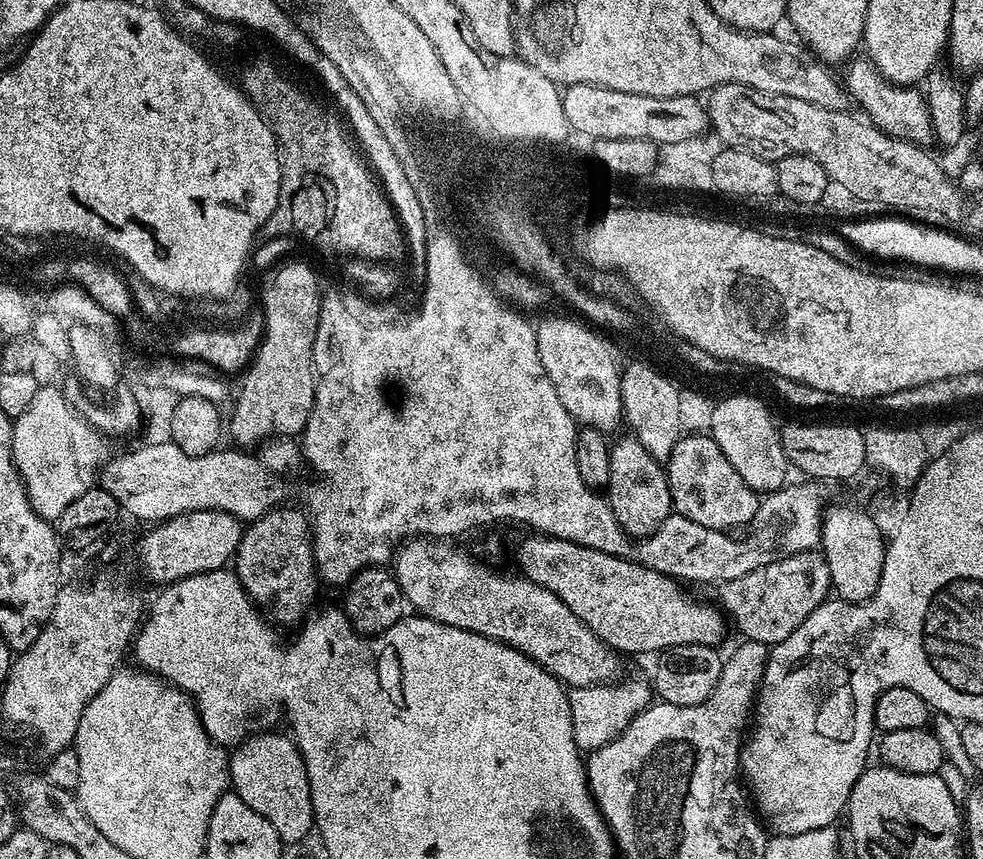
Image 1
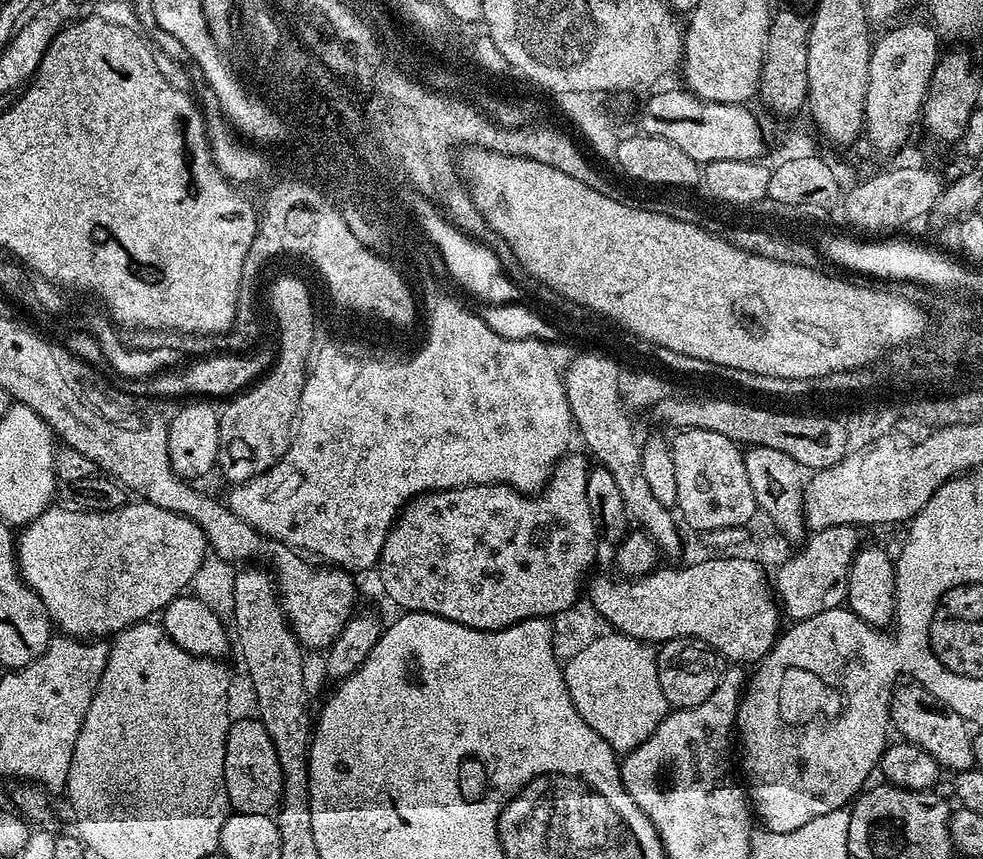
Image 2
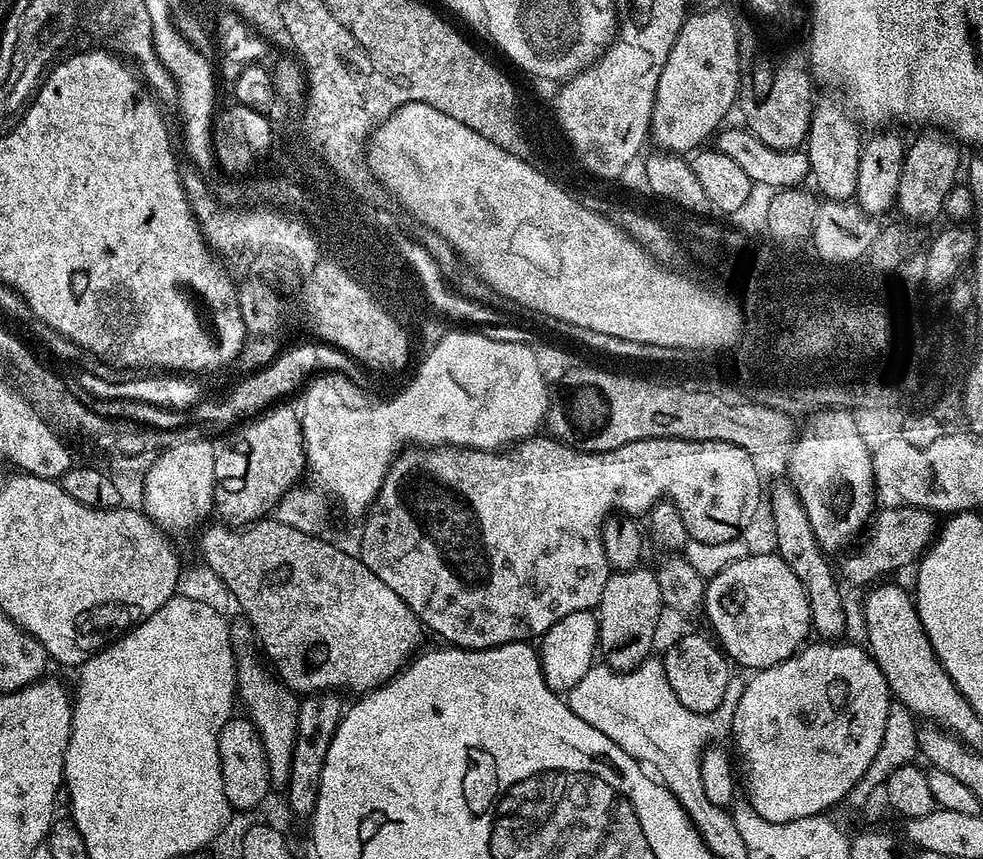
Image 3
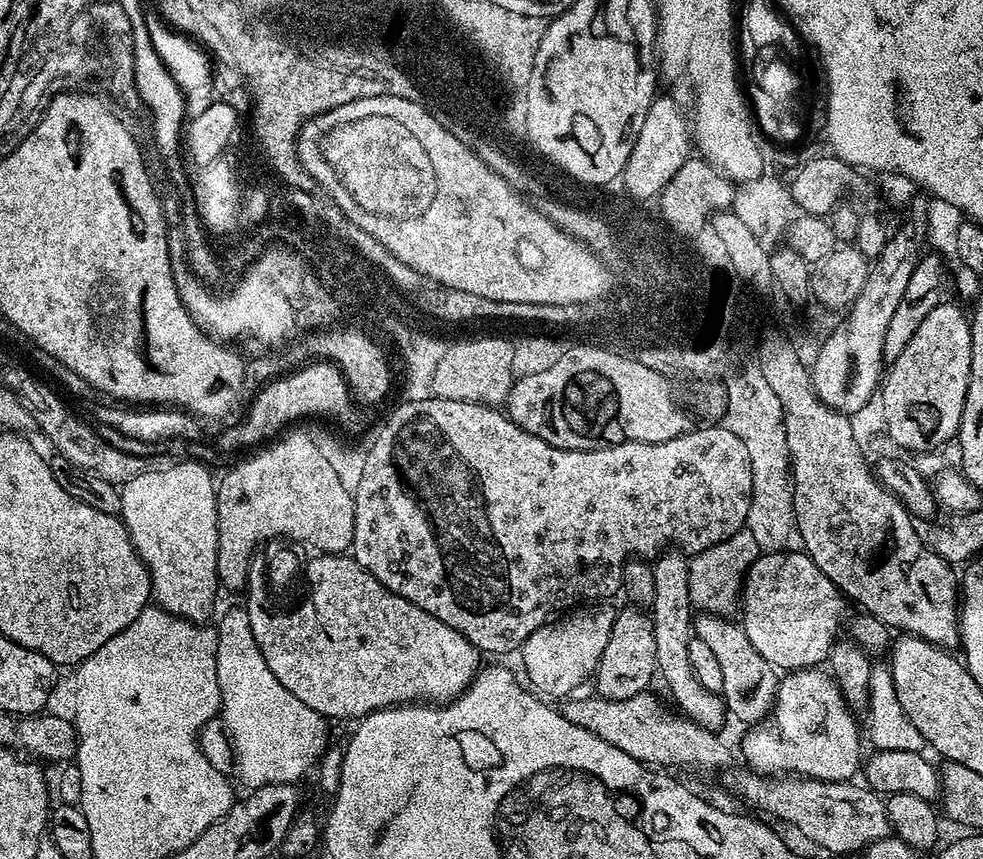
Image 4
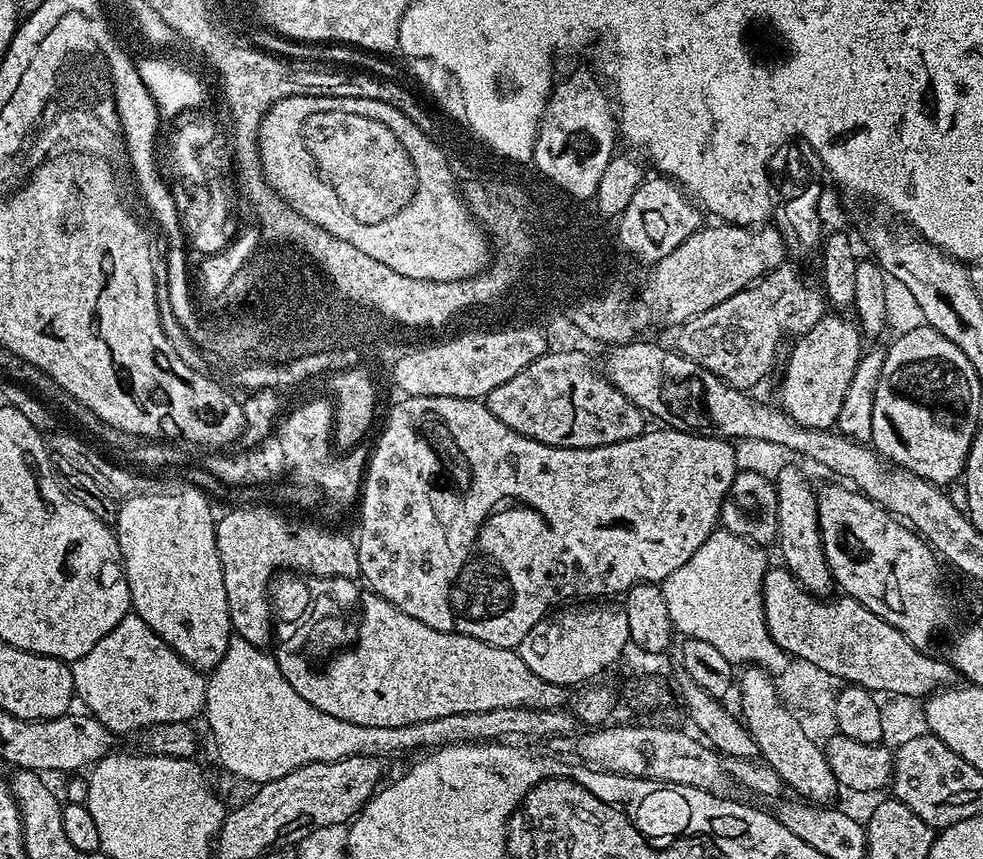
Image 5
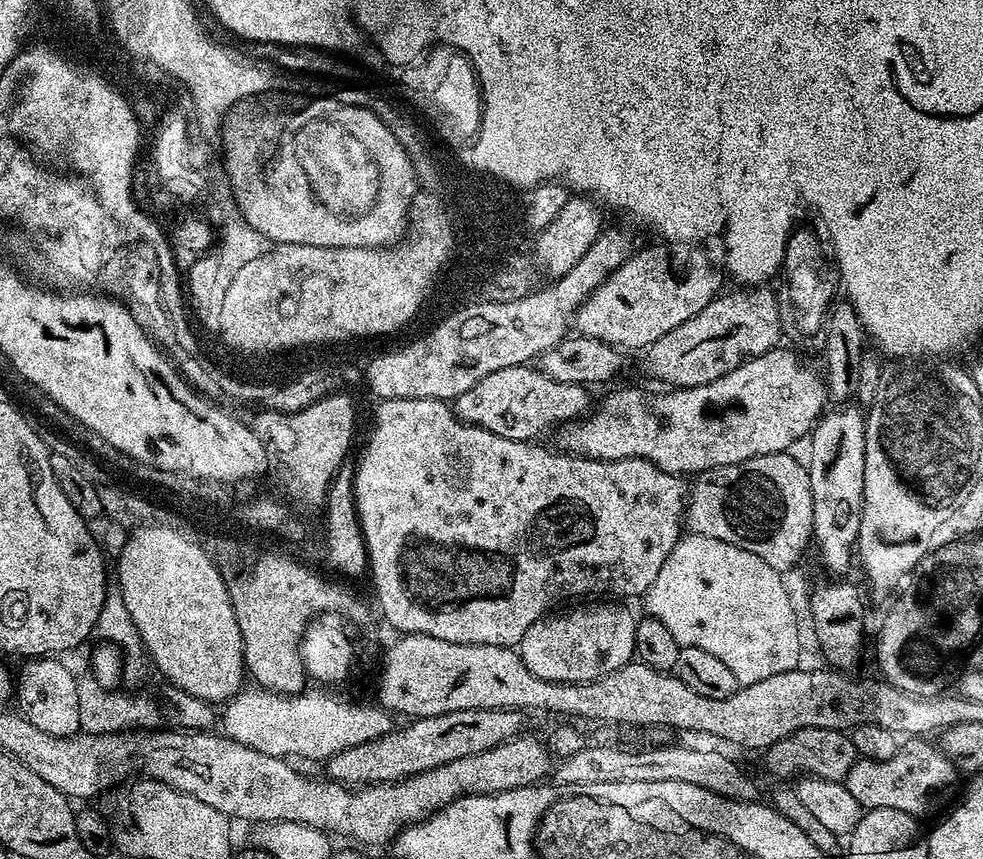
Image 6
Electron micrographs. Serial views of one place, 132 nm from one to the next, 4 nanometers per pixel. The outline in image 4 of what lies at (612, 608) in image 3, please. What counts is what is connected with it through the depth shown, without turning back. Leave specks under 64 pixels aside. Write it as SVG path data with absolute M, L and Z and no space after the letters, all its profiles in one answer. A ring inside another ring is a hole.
M631 606L623 612L617 611L609 642L602 651L601 660L594 673L595 695L601 700L625 700L634 694L649 691L652 676L657 675L655 662L654 630L647 611Z

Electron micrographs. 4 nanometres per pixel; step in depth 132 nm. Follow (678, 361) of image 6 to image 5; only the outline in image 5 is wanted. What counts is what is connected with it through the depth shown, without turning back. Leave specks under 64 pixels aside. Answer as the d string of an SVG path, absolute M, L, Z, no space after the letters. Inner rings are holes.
M792 262L779 264L775 270L761 276L750 288L744 288L738 294L726 298L726 302L718 302L710 310L698 314L682 325L676 336L675 347L686 358L698 362L706 370L710 370L718 378L722 378L731 388L752 390L752 387L767 374L776 360L776 351L780 348L783 336L799 338L816 325L826 314L825 294L817 285L807 284L804 276Z

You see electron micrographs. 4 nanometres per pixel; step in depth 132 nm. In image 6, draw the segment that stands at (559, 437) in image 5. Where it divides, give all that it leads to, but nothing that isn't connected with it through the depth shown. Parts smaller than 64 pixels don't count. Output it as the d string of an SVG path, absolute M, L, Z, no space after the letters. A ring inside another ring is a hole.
M519 364L494 370L494 374L474 382L466 394L456 397L454 411L462 422L490 430L498 438L532 442L539 432L551 433L557 426L579 421L590 408L588 392L585 385L554 382L554 378L546 378L535 366Z

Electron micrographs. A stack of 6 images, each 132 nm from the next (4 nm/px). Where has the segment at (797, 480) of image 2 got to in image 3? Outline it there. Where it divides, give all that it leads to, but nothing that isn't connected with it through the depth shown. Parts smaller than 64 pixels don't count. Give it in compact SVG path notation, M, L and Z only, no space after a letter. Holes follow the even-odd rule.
M781 482L781 484L773 486L770 507L774 520L774 535L777 538L775 553L784 559L786 566L790 566L790 570L794 570L798 582L802 582L802 586L806 590L815 635L820 635L817 637L824 642L839 641L843 637L840 635L843 634L844 627L848 624L848 616L844 613L844 600L840 597L839 586L836 585L838 576L833 566L831 568L828 565L829 557L820 547L816 529L813 528L810 518L791 484Z

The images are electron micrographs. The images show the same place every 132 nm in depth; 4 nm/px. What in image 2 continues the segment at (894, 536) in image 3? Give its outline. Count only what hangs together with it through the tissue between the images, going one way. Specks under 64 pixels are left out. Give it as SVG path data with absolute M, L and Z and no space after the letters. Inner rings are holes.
M848 524L817 529L805 539L803 550L789 555L777 567L774 592L787 619L790 617L795 622L812 618L815 614L839 608L847 601L849 570L862 546L859 532L861 531L855 525Z

